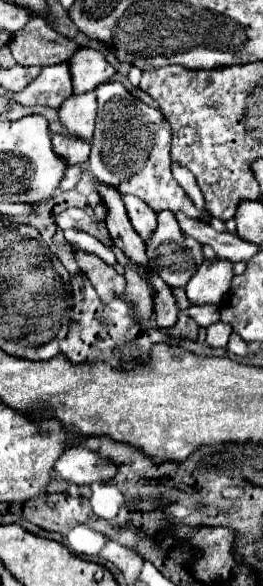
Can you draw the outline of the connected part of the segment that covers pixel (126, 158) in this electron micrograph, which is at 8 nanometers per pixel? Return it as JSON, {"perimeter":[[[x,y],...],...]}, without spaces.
{"perimeter":[[[105,82],[95,88],[95,94],[99,112],[87,170],[91,170],[97,182],[115,188],[119,194],[133,194],[141,198],[155,212],[183,210],[191,218],[209,222],[213,218],[211,212],[207,208],[199,210],[171,174],[171,126],[161,110],[143,104],[127,92],[121,82]]]}

